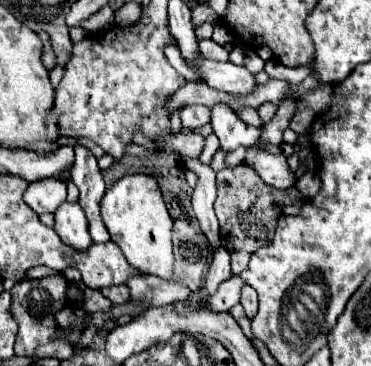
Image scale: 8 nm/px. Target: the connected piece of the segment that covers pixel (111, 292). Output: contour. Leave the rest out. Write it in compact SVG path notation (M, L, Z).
M116 285L116 287L104 287L100 291L106 299L110 299L112 303L124 303L130 299L130 289L126 289L126 285Z

